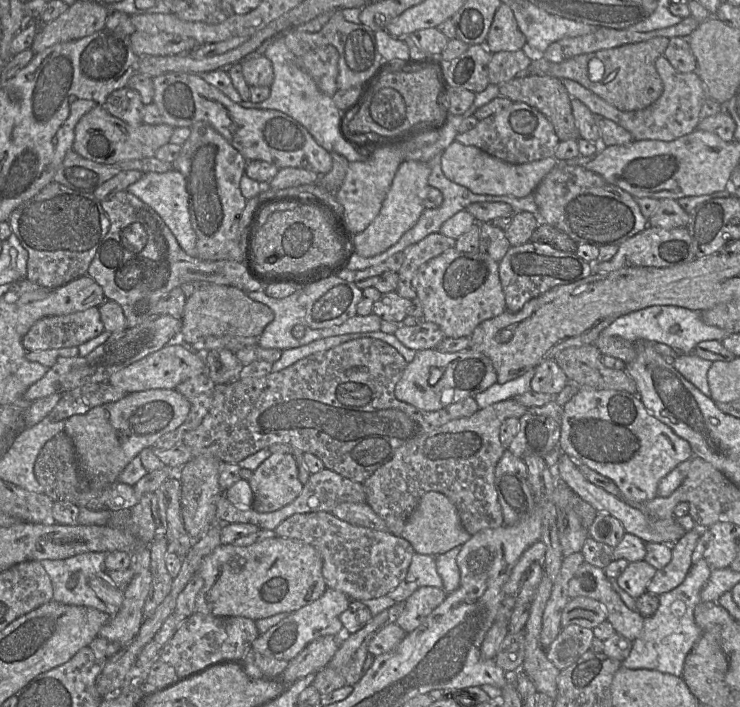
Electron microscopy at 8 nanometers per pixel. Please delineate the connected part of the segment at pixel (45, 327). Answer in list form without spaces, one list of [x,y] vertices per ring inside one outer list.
[[[98,307],[67,315],[47,316],[36,321],[22,344],[27,352],[78,347],[99,336],[105,327]]]

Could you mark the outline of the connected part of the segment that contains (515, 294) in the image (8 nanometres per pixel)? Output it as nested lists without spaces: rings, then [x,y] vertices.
[[[528,241],[522,245],[510,246],[499,261],[499,277],[505,295],[506,308],[516,313],[531,299],[558,285],[569,284],[588,277],[590,263],[575,252],[565,252],[548,245]]]

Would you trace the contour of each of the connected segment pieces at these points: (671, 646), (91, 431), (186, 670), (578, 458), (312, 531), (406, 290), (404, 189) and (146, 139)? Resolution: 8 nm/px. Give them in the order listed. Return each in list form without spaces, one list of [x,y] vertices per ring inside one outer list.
[[[702,558],[692,565],[685,580],[673,590],[659,595],[659,608],[653,616],[644,618],[641,635],[633,641],[629,656],[622,661],[628,669],[657,670],[682,676],[685,658],[702,635],[694,618],[695,607],[702,602],[701,591],[711,575],[711,567]]]
[[[157,388],[129,393],[116,402],[96,406],[85,414],[65,420],[64,432],[73,440],[81,473],[93,489],[102,489],[118,481],[120,473],[131,460],[147,447],[153,447],[164,434],[178,428],[190,411],[190,402],[176,389]]]
[[[196,612],[183,620],[172,638],[162,647],[160,659],[173,666],[177,679],[182,679],[212,665],[241,664],[244,655],[259,635],[255,620],[250,618],[219,617]]]
[[[579,388],[563,406],[560,421],[559,449],[576,462],[611,479],[620,489],[627,503],[645,503],[658,496],[658,484],[677,465],[692,458],[689,443],[653,416],[636,394],[621,390]]]
[[[325,511],[293,514],[274,531],[277,536],[297,539],[313,546],[322,557],[322,574],[327,587],[341,591],[353,600],[387,595],[406,579],[415,553],[411,543],[401,536],[356,526]]]
[[[439,231],[431,233],[419,242],[406,247],[403,250],[404,261],[397,272],[399,281],[395,291],[401,297],[410,300],[416,298],[417,293],[412,287],[412,278],[417,270],[432,258],[454,248],[455,244],[455,239],[447,237]]]
[[[404,160],[399,166],[391,188],[376,218],[358,234],[354,234],[356,253],[361,257],[373,257],[396,244],[420,218],[424,208],[423,191],[429,185],[430,165],[416,160]]]
[[[98,106],[83,115],[76,124],[73,150],[100,164],[155,157],[158,149],[170,142],[174,129],[165,123],[130,125],[111,115],[104,106]]]

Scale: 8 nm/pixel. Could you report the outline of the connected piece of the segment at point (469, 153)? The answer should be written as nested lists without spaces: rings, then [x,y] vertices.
[[[457,141],[452,142],[441,155],[442,172],[452,182],[466,187],[474,194],[506,195],[517,198],[523,198],[533,193],[558,162],[555,157],[547,157],[523,164],[511,164],[491,156],[475,146],[464,145]]]

